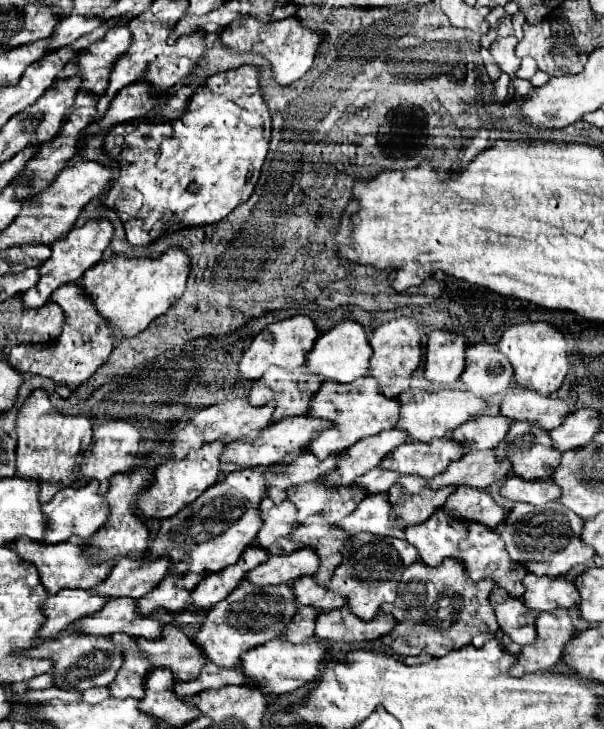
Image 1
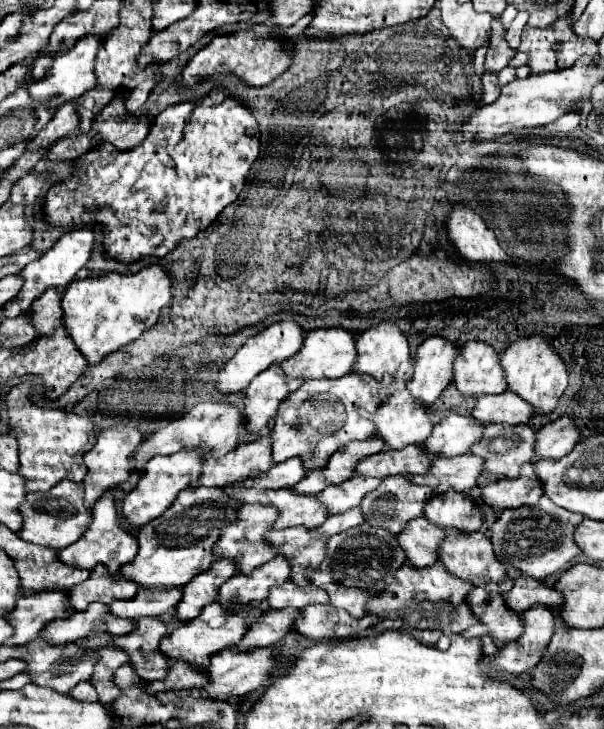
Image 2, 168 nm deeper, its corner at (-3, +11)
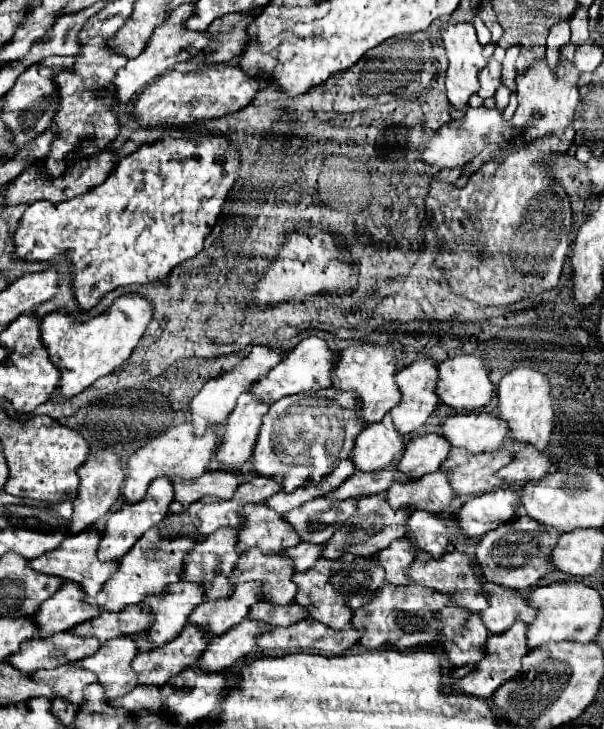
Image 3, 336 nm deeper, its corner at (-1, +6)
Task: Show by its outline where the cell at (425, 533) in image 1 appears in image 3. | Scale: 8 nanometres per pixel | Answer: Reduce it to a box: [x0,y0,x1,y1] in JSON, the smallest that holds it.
[375,537,419,585]

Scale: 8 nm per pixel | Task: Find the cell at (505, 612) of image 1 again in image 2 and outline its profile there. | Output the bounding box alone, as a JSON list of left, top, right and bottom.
[467,588,523,644]

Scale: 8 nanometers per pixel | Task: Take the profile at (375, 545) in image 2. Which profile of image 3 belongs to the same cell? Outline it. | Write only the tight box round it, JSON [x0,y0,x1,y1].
[293,551,385,629]

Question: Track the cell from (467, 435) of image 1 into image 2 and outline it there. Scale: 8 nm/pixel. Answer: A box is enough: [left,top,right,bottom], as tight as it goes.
[423,414,485,456]

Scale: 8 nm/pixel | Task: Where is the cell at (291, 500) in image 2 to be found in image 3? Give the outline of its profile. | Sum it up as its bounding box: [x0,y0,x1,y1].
[237,503,301,553]

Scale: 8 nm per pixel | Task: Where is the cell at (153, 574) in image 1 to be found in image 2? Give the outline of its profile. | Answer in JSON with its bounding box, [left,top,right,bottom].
[67,566,137,612]

